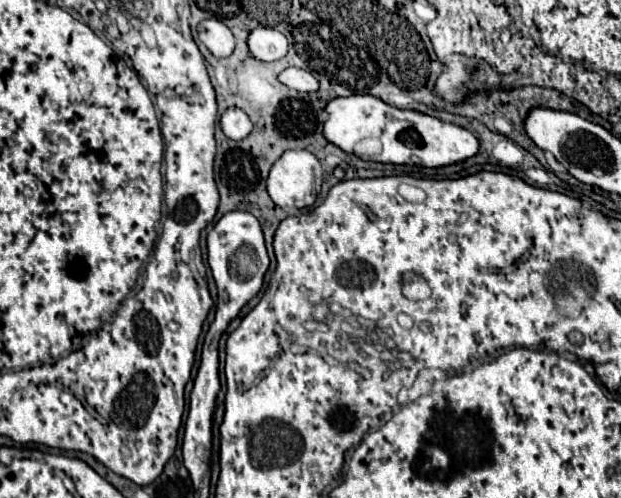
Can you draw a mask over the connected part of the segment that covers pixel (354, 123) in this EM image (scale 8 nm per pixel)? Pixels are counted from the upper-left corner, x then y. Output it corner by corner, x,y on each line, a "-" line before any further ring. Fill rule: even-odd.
349,95
331,99
325,107
327,121
323,127
323,135
329,143
337,145
339,149
353,153
355,145
363,139
379,139
383,149
381,153
373,155
373,161
379,163
395,163
395,165
421,165
421,167
441,167
463,161
477,153
479,141
477,137
453,123
443,123
437,117
407,111
393,105
383,103
379,97
373,95

